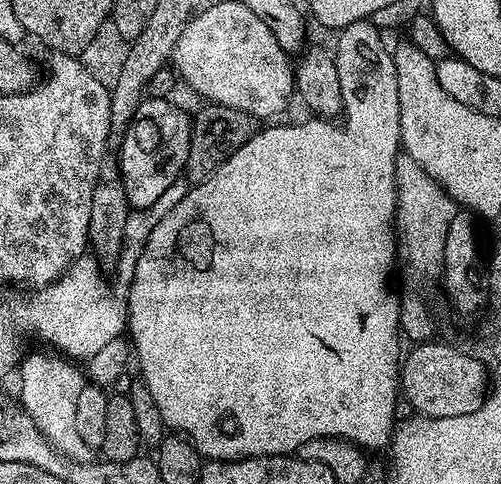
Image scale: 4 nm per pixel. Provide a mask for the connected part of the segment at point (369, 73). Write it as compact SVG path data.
M361 19L352 25L343 27L337 32L338 51L334 55L334 64L340 73L340 89L342 90L342 127L337 127L337 122L323 119L321 117L306 117L303 123L282 123L279 127L266 125L263 129L255 130L253 137L236 153L232 153L219 167L214 170L214 174L202 183L193 184L187 190L184 201L152 229L144 249L140 253L140 261L136 261L134 276L128 281L130 296L125 296L124 302L128 308L128 338L132 344L133 354L136 356L136 367L140 370L140 377L147 383L147 387L152 398L156 401L156 406L160 409L160 416L163 418L165 426L171 432L181 433L197 449L199 455L210 461L229 461L231 459L253 459L259 455L294 455L300 445L304 445L313 439L344 439L347 443L357 443L359 447L367 452L373 453L381 449L389 448L391 438L396 426L394 419L394 406L400 403L400 354L398 355L398 339L400 340L400 324L402 321L402 308L400 306L400 295L394 292L394 287L390 284L390 274L394 271L394 259L396 263L396 212L398 210L398 186L396 185L396 161L400 154L402 145L402 134L400 133L400 93L396 89L396 65L391 48L386 48L386 43L382 40L383 32L375 27L370 19Z

